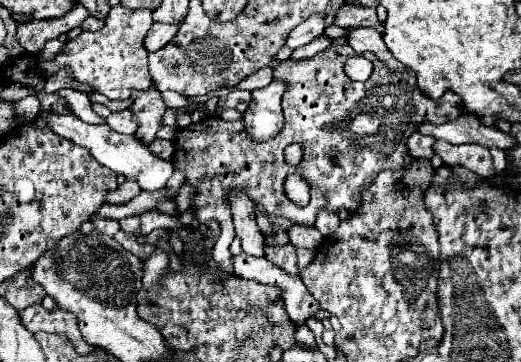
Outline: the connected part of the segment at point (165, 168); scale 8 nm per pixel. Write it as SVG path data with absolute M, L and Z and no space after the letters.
M45 114L43 118L49 122L49 126L55 134L59 134L79 146L85 146L99 164L107 166L115 174L125 176L127 180L135 180L141 186L141 190L147 190L147 192L161 190L161 188L165 188L167 180L173 174L173 164L169 160L161 160L161 158L153 156L145 144L135 140L135 136L119 134L119 132L111 130L107 124L101 124L101 126L85 124L77 116L71 116L71 114Z

